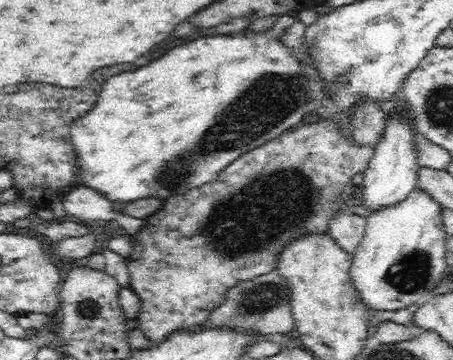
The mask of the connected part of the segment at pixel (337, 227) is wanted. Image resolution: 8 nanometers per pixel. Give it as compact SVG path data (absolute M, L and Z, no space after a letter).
M336 210L329 223L328 234L342 246L342 249L353 254L364 237L366 220L362 216Z

